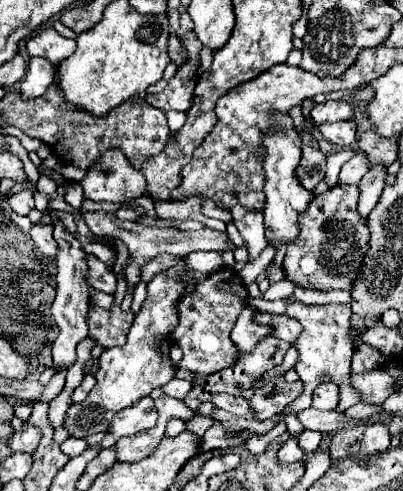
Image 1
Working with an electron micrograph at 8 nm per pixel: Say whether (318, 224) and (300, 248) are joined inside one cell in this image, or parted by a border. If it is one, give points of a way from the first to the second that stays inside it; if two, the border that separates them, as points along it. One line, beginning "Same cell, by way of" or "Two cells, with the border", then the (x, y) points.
Same cell, by way of (314, 232)

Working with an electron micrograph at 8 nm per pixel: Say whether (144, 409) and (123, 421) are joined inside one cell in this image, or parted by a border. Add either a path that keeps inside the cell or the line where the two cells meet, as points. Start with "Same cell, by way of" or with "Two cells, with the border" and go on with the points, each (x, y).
Same cell, by way of (133, 417)

